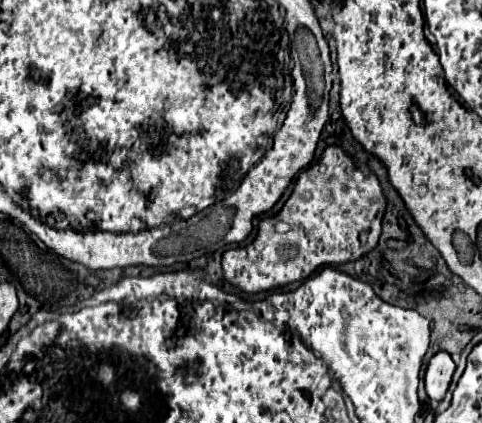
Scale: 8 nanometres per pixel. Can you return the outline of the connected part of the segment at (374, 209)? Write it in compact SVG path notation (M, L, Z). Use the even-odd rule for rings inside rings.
M328 145L322 159L300 173L282 211L276 217L260 221L256 239L246 247L230 249L222 255L224 279L244 293L262 293L304 281L322 265L358 261L378 245L384 209L386 199L376 175L370 169L356 165L342 147ZM278 221L288 223L290 229L286 233L278 233ZM290 245L292 257L284 257L282 249Z

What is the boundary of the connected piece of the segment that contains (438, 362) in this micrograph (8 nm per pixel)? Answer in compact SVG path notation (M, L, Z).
M446 351L436 353L428 361L424 383L426 383L426 393L432 401L442 401L444 399L454 371L456 371L456 363L452 361L450 353L446 353Z

